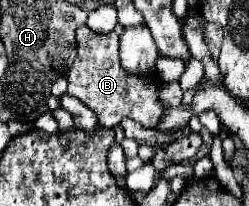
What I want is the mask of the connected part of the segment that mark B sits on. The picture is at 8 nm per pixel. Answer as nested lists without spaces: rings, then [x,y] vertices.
[[[87,25],[77,27],[77,57],[67,73],[69,89],[67,93],[77,97],[99,117],[105,127],[117,127],[125,117],[141,123],[143,127],[155,127],[163,117],[163,103],[159,99],[161,79],[157,73],[133,75],[121,67],[119,61],[119,35],[115,31],[99,35]]]

